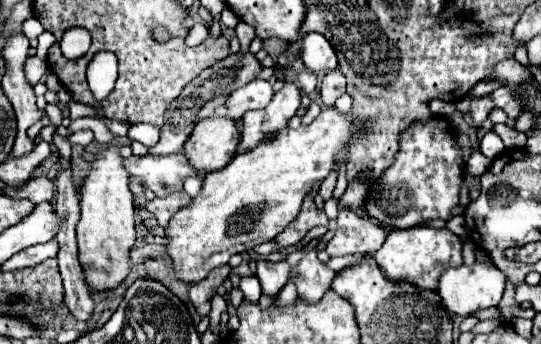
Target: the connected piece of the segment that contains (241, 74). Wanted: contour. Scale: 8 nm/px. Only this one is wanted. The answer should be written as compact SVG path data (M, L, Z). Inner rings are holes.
M237 52L237 54L229 54L227 58L223 58L219 64L203 70L199 76L195 76L195 80L191 80L183 92L179 94L179 98L175 102L171 102L171 108L167 108L165 112L165 124L161 130L161 138L157 142L157 146L153 146L153 154L175 154L181 152L187 138L191 136L195 124L207 116L211 116L219 106L225 104L225 100L229 98L229 94L237 88L241 88L243 84L251 82L253 78L257 78L263 70L263 64L255 58L255 54L251 52Z

